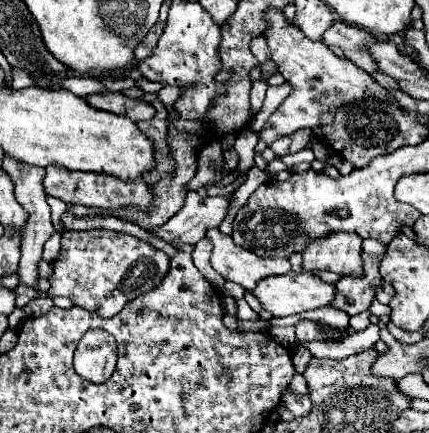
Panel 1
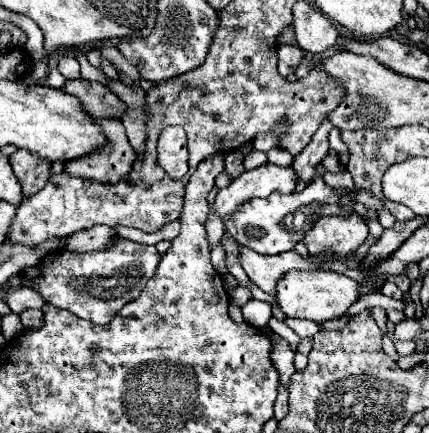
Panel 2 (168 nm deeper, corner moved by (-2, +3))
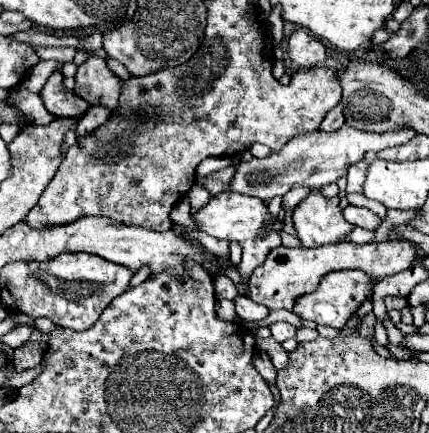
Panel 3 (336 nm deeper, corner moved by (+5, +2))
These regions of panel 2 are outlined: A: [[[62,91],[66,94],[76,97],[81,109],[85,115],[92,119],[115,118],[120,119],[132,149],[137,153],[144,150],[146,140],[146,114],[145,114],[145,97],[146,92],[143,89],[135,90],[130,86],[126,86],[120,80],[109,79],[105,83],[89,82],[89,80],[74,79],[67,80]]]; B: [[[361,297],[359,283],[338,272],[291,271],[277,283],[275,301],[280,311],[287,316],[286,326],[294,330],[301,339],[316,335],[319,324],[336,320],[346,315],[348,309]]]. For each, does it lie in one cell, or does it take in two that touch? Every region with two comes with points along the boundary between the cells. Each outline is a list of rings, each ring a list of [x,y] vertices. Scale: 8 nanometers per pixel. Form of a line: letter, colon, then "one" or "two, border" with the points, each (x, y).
A: two, border (105, 83), (124, 105), (120, 118)
B: two, border (287, 318), (304, 318), (318, 324)

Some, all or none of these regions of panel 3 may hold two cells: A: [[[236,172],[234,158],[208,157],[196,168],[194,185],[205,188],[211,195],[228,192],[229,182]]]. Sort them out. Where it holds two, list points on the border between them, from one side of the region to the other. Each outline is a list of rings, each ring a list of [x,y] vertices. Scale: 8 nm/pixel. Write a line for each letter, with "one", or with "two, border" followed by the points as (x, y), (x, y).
A: two, border (233, 166), (229, 165), (215, 170), (202, 182), (203, 186)

